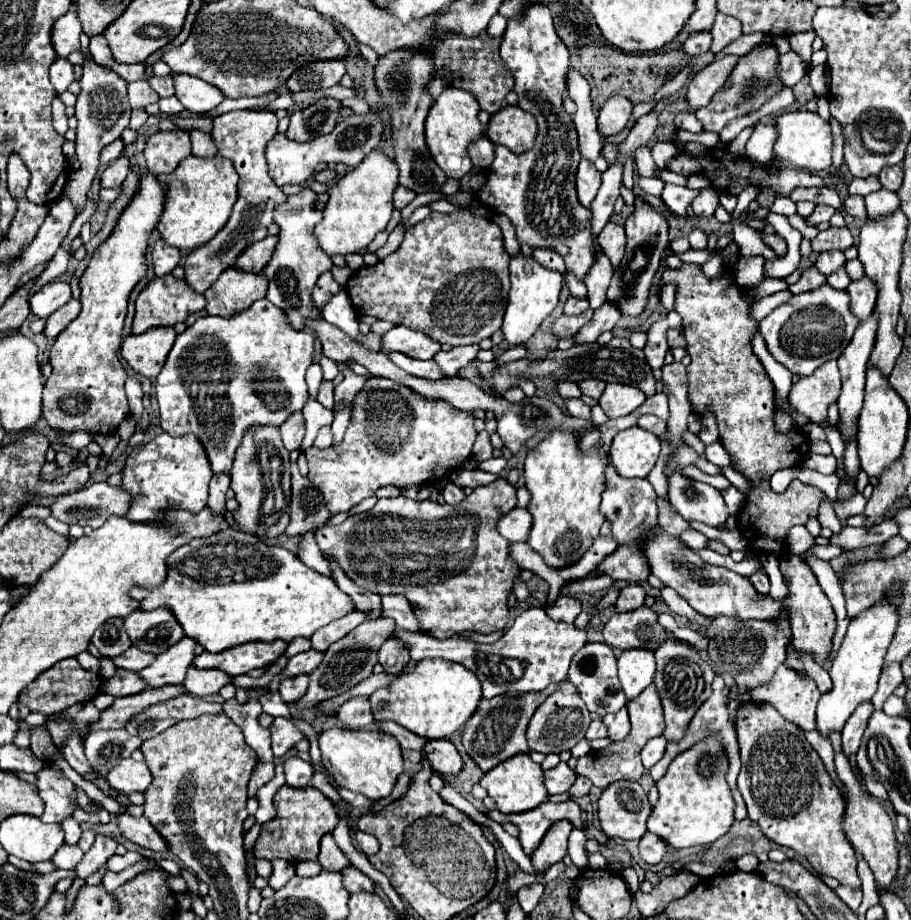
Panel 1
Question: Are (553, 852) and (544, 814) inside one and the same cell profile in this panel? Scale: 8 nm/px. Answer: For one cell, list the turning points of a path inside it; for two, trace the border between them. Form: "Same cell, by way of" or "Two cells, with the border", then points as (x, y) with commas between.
Two cells, with the border (531, 858), (535, 849), (541, 844), (541, 839), (543, 839), (553, 823), (567, 820), (574, 825), (574, 828)

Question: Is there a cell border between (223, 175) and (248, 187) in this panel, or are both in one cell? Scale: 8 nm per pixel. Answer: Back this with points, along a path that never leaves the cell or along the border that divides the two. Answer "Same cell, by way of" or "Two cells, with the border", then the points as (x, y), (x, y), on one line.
Two cells, with the border (193, 249), (199, 245), (204, 245), (207, 241), (211, 241), (225, 227), (238, 199), (238, 175), (233, 162), (218, 154)

